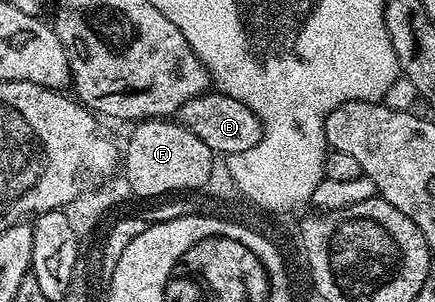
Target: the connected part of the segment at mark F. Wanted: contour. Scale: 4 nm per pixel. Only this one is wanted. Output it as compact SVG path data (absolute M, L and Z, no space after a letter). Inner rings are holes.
M152 118L142 120L130 134L124 146L124 157L129 167L130 182L140 194L155 194L170 187L195 186L206 178L209 170L208 144L200 140L178 120Z

